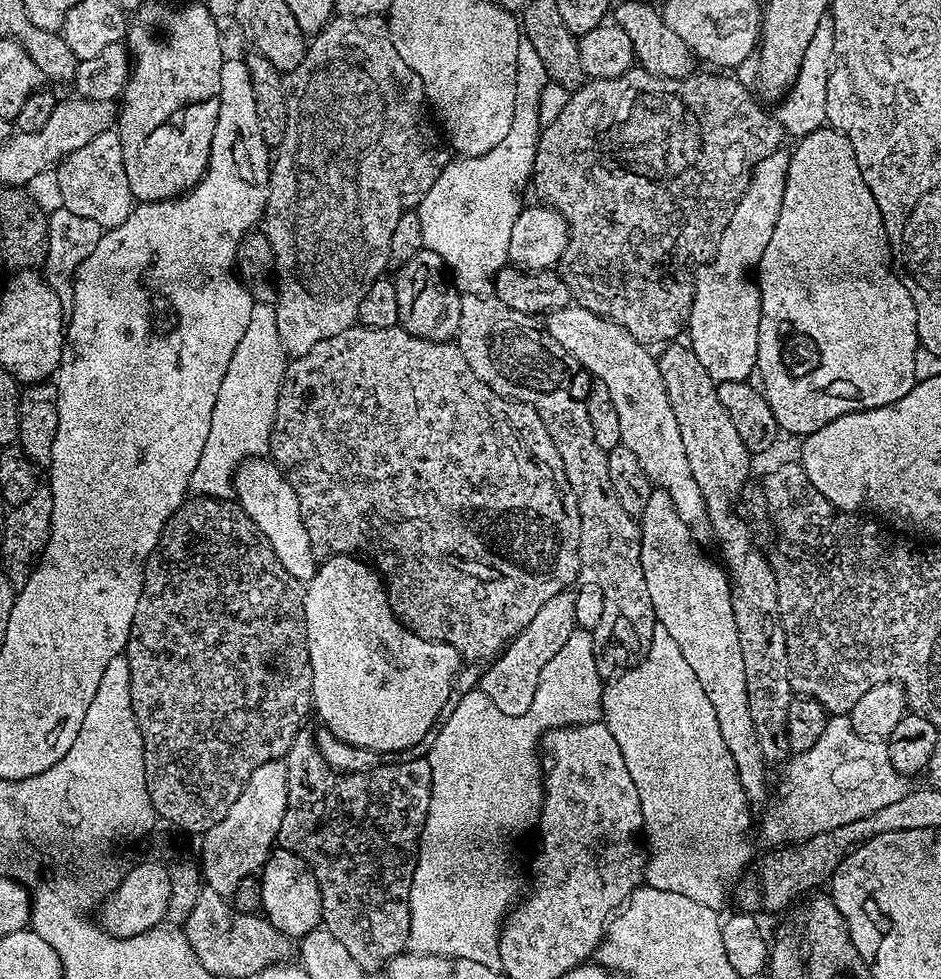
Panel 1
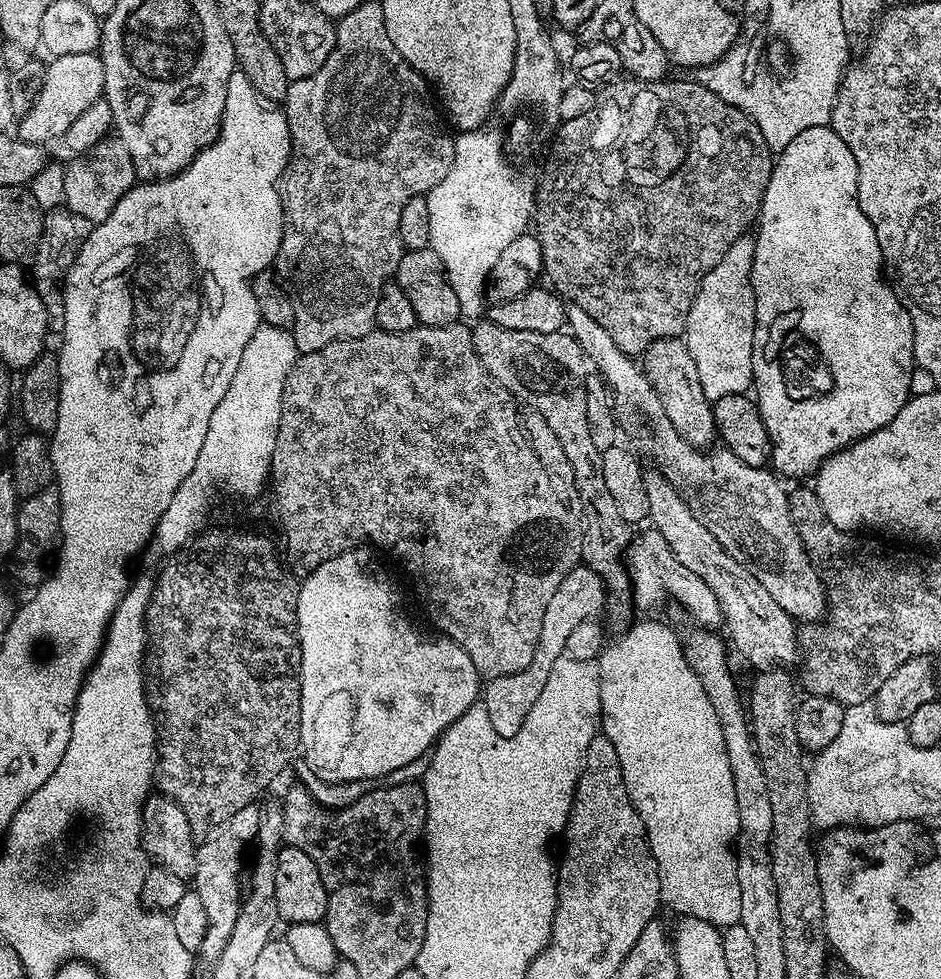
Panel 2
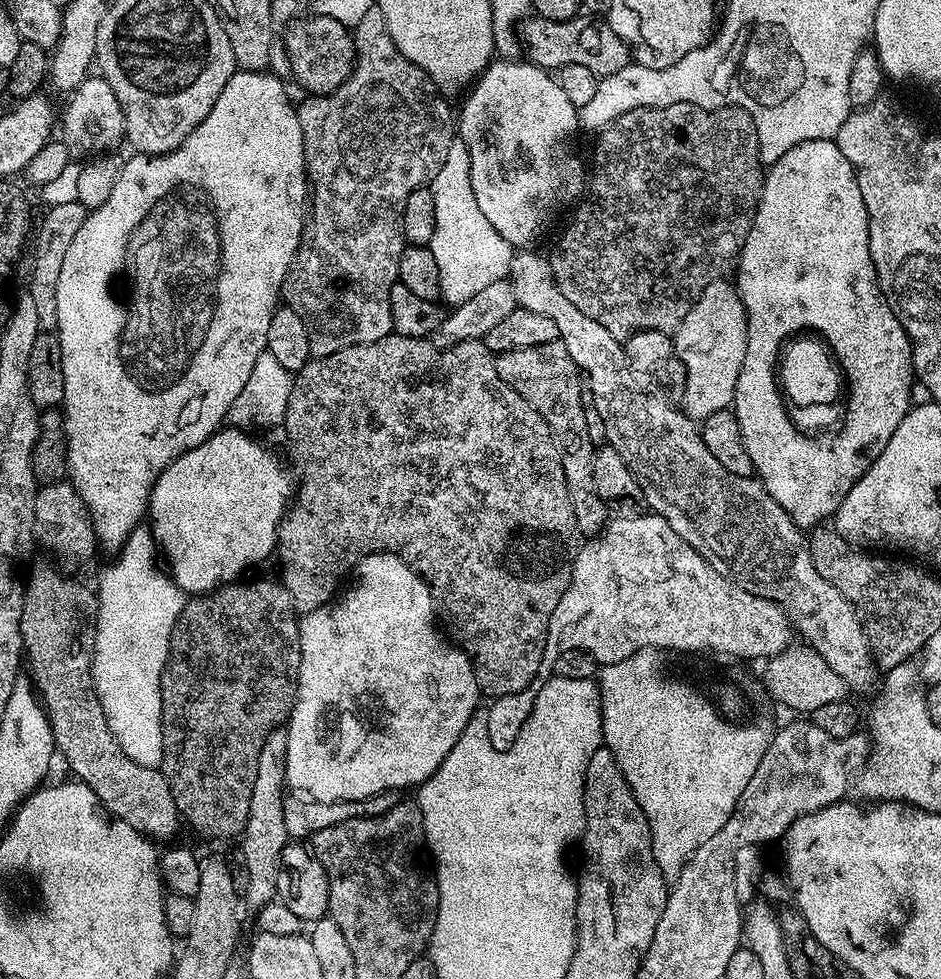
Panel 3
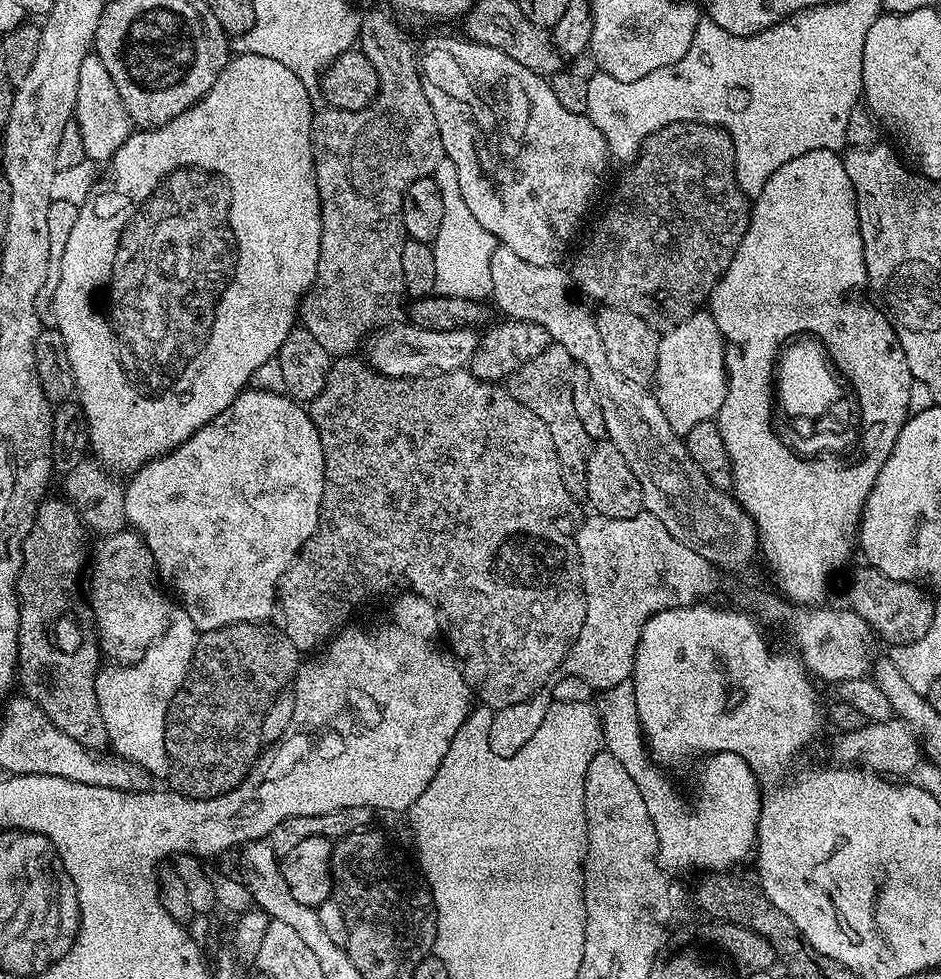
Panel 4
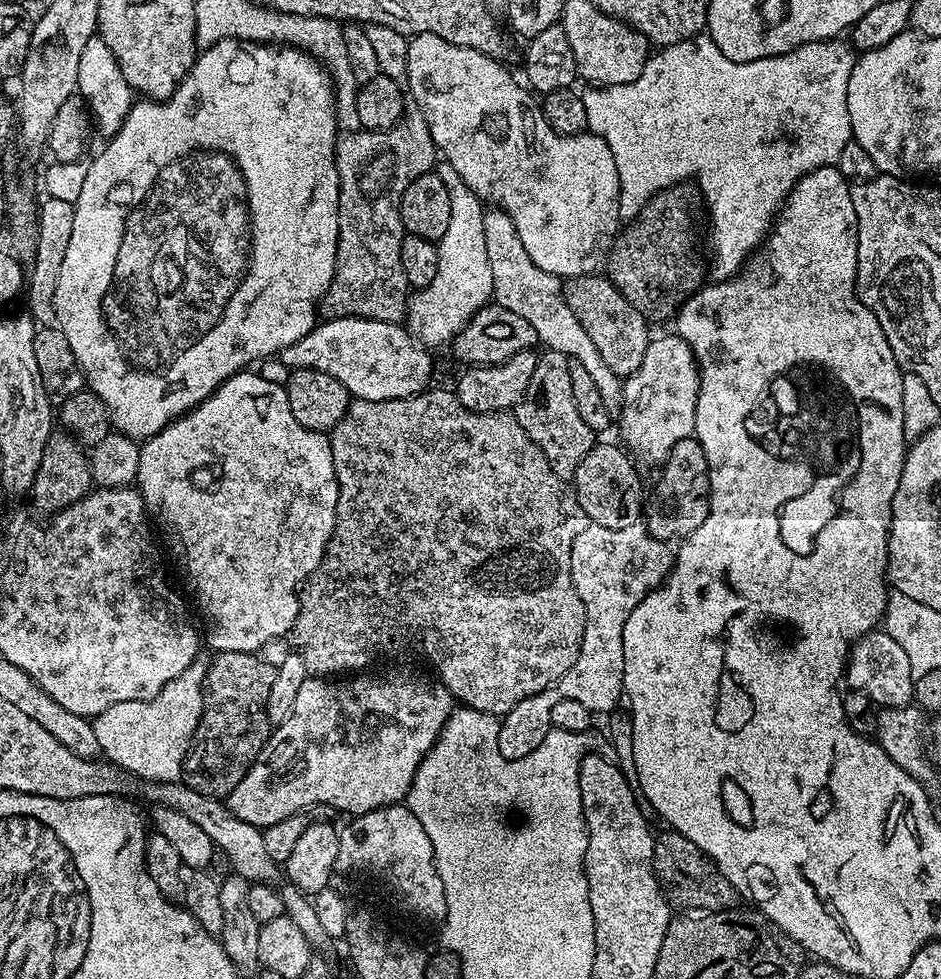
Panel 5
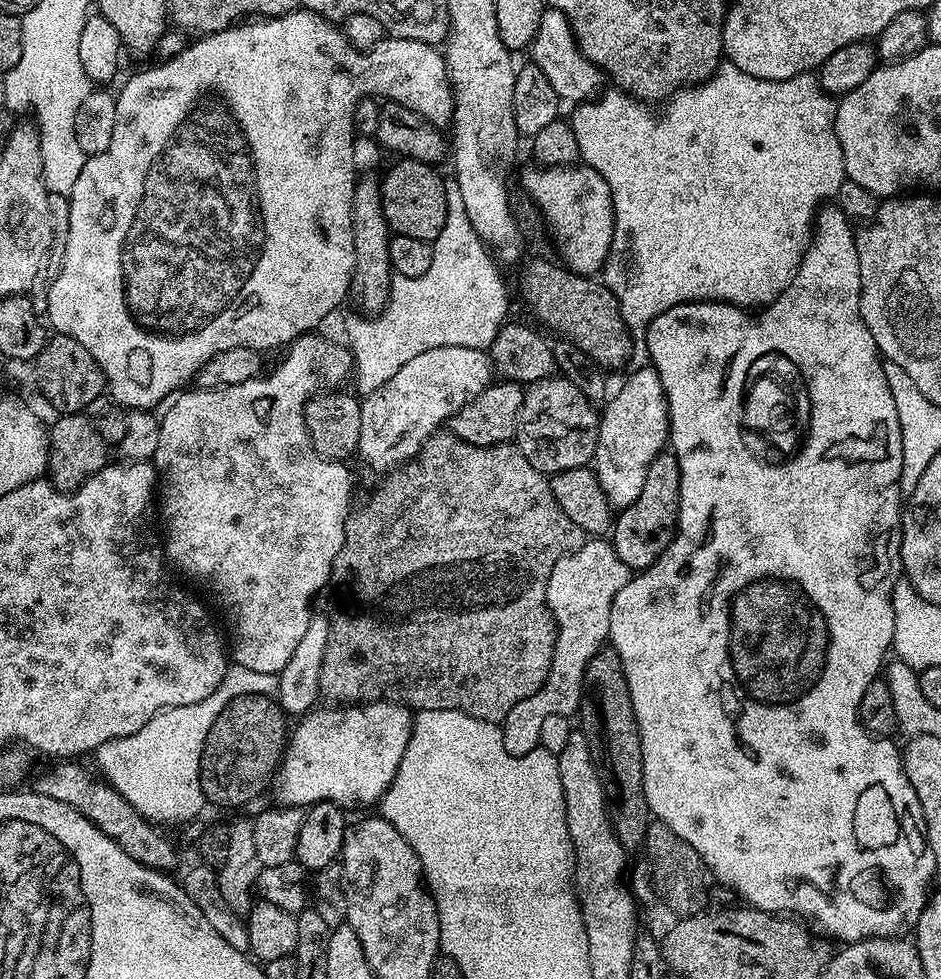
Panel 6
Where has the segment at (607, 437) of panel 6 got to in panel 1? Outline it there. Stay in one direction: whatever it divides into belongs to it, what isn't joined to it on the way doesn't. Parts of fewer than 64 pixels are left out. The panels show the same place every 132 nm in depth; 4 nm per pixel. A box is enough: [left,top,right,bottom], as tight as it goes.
[686,150,789,382]

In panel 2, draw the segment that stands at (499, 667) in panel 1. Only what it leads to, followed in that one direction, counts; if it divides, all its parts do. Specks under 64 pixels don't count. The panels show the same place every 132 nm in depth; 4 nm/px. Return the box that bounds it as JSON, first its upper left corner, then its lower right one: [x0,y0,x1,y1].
[482,566,606,735]

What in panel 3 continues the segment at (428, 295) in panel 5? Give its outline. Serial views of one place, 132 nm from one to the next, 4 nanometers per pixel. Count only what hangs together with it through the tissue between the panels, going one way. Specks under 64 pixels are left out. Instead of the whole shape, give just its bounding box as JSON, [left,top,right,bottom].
[430,139,514,306]

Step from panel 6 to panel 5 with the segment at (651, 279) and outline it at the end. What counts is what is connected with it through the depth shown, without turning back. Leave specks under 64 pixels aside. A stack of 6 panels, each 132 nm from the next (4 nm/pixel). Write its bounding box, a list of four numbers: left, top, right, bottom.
[582,34,858,282]

